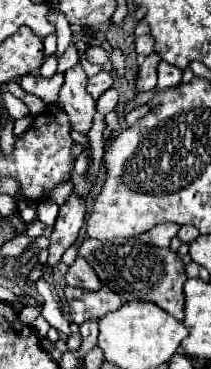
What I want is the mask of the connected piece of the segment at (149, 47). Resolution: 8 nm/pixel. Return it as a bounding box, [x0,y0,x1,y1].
[135,33,154,57]

